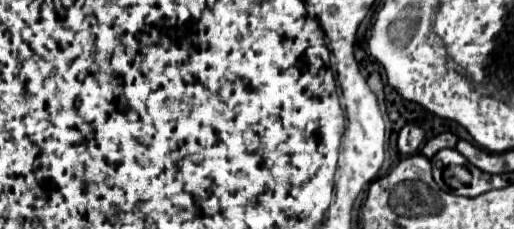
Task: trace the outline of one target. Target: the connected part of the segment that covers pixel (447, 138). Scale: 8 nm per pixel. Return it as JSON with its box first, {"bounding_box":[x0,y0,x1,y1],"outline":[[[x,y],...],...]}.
{"bounding_box":[422,132,458,158],"outline":[[[442,132],[442,134],[430,138],[430,140],[424,144],[422,154],[424,154],[426,158],[432,158],[432,156],[434,156],[438,150],[442,150],[442,148],[456,148],[456,142],[458,142],[458,136],[456,136],[456,134],[452,134],[452,132]]]}

